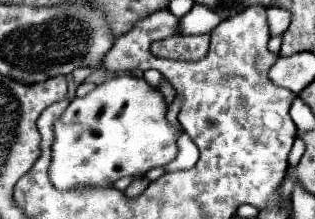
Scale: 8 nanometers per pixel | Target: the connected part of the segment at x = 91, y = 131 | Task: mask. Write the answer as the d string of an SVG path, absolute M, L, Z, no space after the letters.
M121 75L97 85L85 97L75 97L55 123L51 183L57 189L79 185L111 187L125 175L145 175L149 169L167 165L177 155L179 133L165 119L163 95L147 81Z

